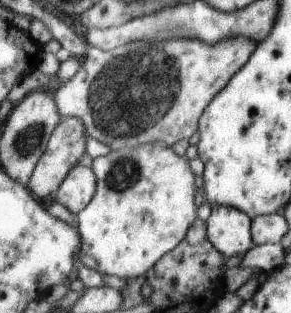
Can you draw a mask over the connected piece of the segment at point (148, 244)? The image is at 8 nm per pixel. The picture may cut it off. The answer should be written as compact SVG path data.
M162 141L112 147L109 154L93 159L91 168L98 180L98 189L90 205L76 215L80 239L83 239L80 263L101 275L125 280L140 278L187 237L187 231L197 219L194 199L199 190L199 179L192 173L189 159L178 155L172 146Z

